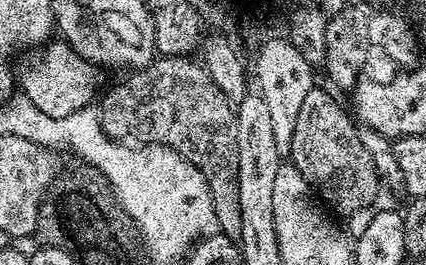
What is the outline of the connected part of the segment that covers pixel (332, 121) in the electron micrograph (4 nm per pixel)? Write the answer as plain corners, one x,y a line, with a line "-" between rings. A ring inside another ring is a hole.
315,85
302,102
289,159
315,189
318,198
336,214
348,217
353,212
370,208
381,191
381,178
365,148
356,120
319,85

